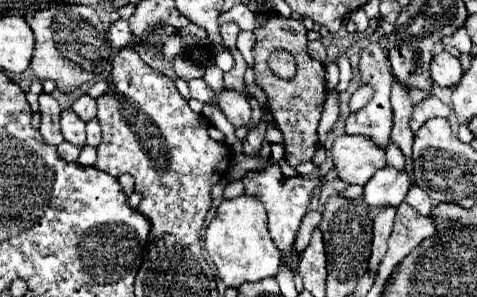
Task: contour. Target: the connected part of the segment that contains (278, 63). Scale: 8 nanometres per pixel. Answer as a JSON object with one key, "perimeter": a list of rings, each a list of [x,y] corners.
{"perimeter":[[[274,50],[268,58],[270,62],[270,70],[282,78],[282,80],[292,80],[296,76],[296,60],[292,58],[292,54],[288,54],[286,50]]]}

